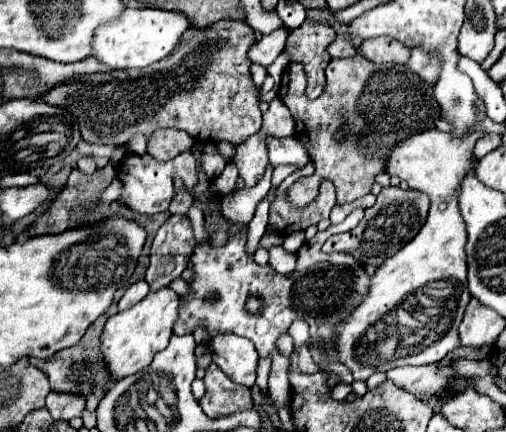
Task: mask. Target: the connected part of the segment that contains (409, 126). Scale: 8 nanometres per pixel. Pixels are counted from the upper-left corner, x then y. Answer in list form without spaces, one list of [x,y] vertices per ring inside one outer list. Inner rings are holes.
[[[355,55],[353,59],[331,59],[325,69],[325,75],[327,75],[327,85],[323,93],[317,99],[309,99],[305,97],[305,85],[307,85],[305,71],[301,65],[291,63],[285,71],[283,85],[279,89],[279,99],[287,105],[287,109],[295,119],[295,139],[305,143],[305,149],[315,165],[313,177],[307,177],[305,181],[297,181],[287,191],[289,203],[295,209],[307,207],[319,195],[317,189],[323,179],[329,179],[335,185],[337,203],[351,203],[353,199],[367,195],[375,183],[375,175],[381,173],[385,167],[385,155],[389,153],[389,149],[401,139],[407,139],[409,135],[433,129],[435,119],[441,119],[441,111],[437,111],[437,103],[433,103],[433,87],[421,83],[421,79],[417,79],[415,75],[409,75],[409,71],[405,71],[405,65],[387,63],[379,67],[369,59],[365,59],[363,55]],[[343,123],[345,123],[345,139],[337,143],[333,139],[333,133]]]

